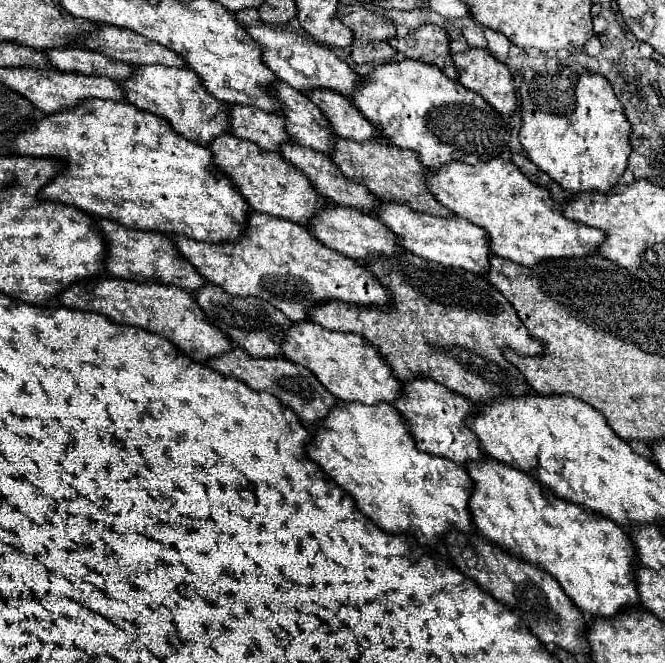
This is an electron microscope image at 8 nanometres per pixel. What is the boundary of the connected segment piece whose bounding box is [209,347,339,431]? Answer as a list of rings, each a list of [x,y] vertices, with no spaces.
[[[233,347],[233,351],[221,355],[221,357],[213,357],[209,361],[209,367],[213,367],[215,371],[221,371],[221,375],[233,375],[235,379],[241,379],[245,385],[249,385],[255,391],[267,391],[273,393],[281,403],[285,403],[287,407],[291,407],[293,411],[297,411],[301,423],[305,429],[311,431],[313,425],[317,425],[321,419],[325,419],[329,415],[329,411],[337,405],[337,397],[333,393],[329,393],[319,379],[303,365],[297,365],[285,357],[277,357],[277,359],[255,359],[249,357],[249,353],[241,347]]]

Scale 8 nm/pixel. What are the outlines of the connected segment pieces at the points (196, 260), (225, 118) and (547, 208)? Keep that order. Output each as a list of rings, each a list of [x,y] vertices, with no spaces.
[[[249,213],[245,233],[237,243],[201,243],[189,237],[173,235],[185,259],[197,265],[197,271],[213,285],[239,297],[261,297],[295,323],[309,319],[309,311],[325,301],[345,301],[353,305],[389,305],[391,291],[381,287],[377,277],[359,261],[325,247],[305,225],[275,219],[273,215]]]
[[[165,65],[135,67],[135,73],[131,75],[131,79],[123,81],[121,87],[125,87],[125,95],[129,95],[129,103],[133,103],[139,109],[151,111],[153,115],[165,117],[173,125],[173,129],[189,141],[195,141],[207,147],[219,135],[231,133],[229,103],[213,97],[207,91],[207,87],[201,83],[199,75],[191,69],[185,69],[185,67],[177,69],[177,67],[165,67]]]
[[[501,157],[477,165],[449,163],[449,167],[441,167],[429,177],[429,191],[457,217],[483,227],[489,233],[495,255],[519,265],[531,267],[545,259],[587,257],[597,253],[607,239],[601,229],[565,219],[545,187],[531,183],[513,161],[503,161]]]

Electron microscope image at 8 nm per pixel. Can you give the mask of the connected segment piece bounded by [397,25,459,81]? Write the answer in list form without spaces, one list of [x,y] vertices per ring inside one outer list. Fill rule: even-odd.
[[[423,25],[415,31],[409,31],[407,37],[397,39],[397,53],[407,59],[433,63],[453,81],[459,77],[457,67],[451,59],[449,37],[437,25]]]

